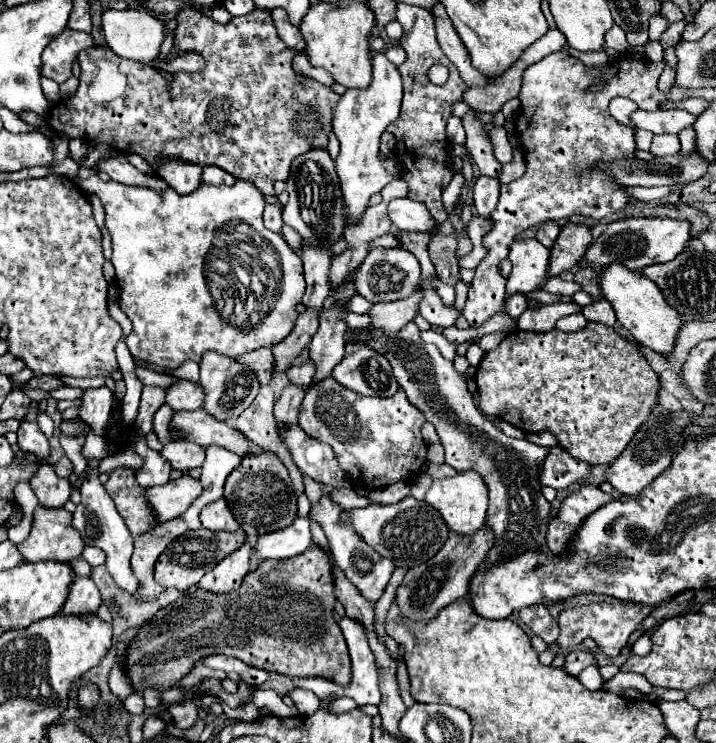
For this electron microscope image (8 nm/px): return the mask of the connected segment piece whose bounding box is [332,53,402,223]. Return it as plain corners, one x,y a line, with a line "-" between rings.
382,53
372,57
372,71
372,85
368,89
346,89
332,111
332,131
340,141
336,171
348,209
348,223
356,223
358,217
368,209
370,195
380,193
386,183
400,175
398,159
378,157
378,147
380,135
392,121
396,121
400,113
402,77
398,67
390,63

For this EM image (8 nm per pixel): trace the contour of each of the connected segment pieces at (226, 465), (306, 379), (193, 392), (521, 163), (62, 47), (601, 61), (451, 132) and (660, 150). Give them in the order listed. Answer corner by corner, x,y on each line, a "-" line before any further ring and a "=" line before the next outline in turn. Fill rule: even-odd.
210,445
206,447
206,459
204,459
204,469
202,469
202,475
200,475
200,481
204,485
204,493
202,497
198,497
190,507
188,511
182,515
184,523
188,525
190,531
196,531
202,527
198,515
202,511
204,505
216,501
222,497
222,491
224,491
224,483
228,479
228,475
240,465
240,457
236,453
230,453
228,449
224,447
218,447
218,445
=
306,359
306,361
292,365
288,369
288,379
296,385
302,385
302,387
310,385
314,381
314,375
316,375
316,365
314,365
312,359
=
178,381
166,389
166,403
174,413
178,411
194,411
204,405
204,391
200,385
192,381
=
513,149
513,159
510,163
502,165
500,173
500,183
510,183
520,178
526,171
524,155
520,149
=
64,29
64,33
56,37
56,41
52,41
52,45
48,45
48,49
42,53
40,75
56,83
64,83
72,77
72,61
82,49
88,47
92,47
90,33
=
568,49
568,53
580,61
584,61
584,65
606,65
608,63
608,55
604,49
598,49
598,51
592,51
592,53
580,53
580,51
574,51
574,49
=
450,117
448,119
448,125
446,125
446,131
448,131
448,141
454,143
454,145
464,145
464,127
462,127
462,119
460,117
=
654,135
652,149
654,155
676,155
680,151
678,135

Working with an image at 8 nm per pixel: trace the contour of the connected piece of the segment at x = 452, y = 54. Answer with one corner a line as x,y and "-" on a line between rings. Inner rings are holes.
436,3
432,7
432,15
434,15
434,23
436,23
436,35
438,35
438,43
442,47
442,51
448,55
448,59
456,65
456,69
460,71
462,79
468,85
486,85
488,77
480,75
468,57
468,51
464,47
464,43
460,41
450,17
446,15
446,9
442,3

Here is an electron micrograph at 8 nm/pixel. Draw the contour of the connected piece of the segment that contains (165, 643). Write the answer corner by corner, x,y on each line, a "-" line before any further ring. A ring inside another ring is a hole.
312,545
304,553
290,559
262,561
244,577
244,585
240,585
236,593
212,597
212,593
196,589
192,595
184,595
170,607
160,609
156,617
148,621
128,645
126,667
132,679
132,687
154,687
158,691
164,691
170,685
178,683
190,671
190,667
200,661
200,657
214,653
230,655
246,661
256,669
280,673
286,677
324,677
336,685
348,685
352,681
350,653
332,615
334,603
334,561
328,549

